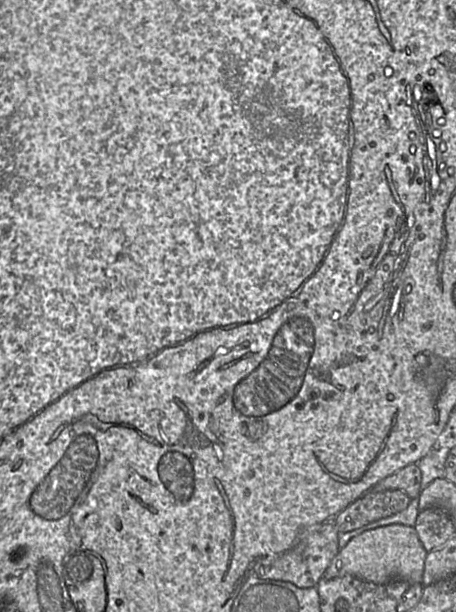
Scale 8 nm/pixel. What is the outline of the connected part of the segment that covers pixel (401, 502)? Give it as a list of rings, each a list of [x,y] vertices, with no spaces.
[[[401,490],[368,491],[332,520],[338,532],[346,533],[405,510],[411,499]]]

